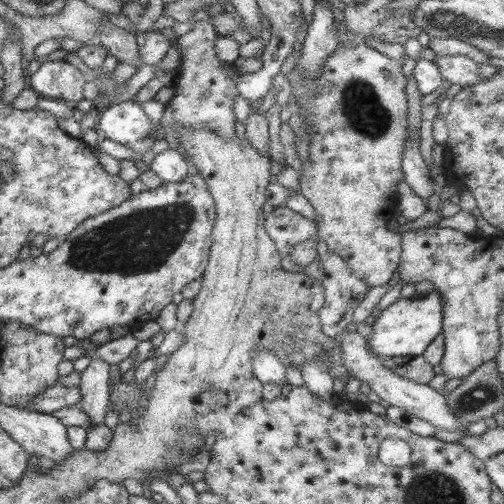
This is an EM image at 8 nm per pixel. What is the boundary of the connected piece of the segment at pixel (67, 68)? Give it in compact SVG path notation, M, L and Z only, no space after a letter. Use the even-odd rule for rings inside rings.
M42 60L37 71L26 77L27 86L41 97L71 100L74 103L83 99L81 90L85 79L73 61L60 60L48 63Z

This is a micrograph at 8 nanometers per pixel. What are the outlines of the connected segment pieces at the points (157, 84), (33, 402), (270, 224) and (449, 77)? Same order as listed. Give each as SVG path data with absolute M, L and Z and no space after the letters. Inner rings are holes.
M177 68L169 71L169 73L163 73L158 77L153 77L138 90L134 101L127 100L120 103L115 102L113 105L109 104L105 106L101 113L99 113L99 119L97 119L97 124L94 128L101 130L105 139L112 140L117 144L127 145L129 149L133 149L135 155L139 155L139 158L141 158L156 139L164 139L163 128L159 124L164 113L164 106L151 98L159 88L163 88L163 86L169 87L176 74Z
M55 383L44 392L41 392L35 399L28 400L28 404L30 405L30 411L51 415L61 408L75 406L79 400L80 393L77 387L64 388Z
M274 207L270 213L264 214L263 229L275 243L281 268L290 273L303 272L305 266L299 266L289 260L289 251L293 245L313 239L317 229L313 221L285 207Z
M437 56L433 58L440 75L450 84L466 87L483 80L479 76L479 66L465 56Z

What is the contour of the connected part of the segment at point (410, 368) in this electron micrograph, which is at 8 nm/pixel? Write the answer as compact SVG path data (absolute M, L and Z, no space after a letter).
M422 355L414 357L382 357L382 364L393 374L417 382L428 384L435 375L432 366L425 362Z

